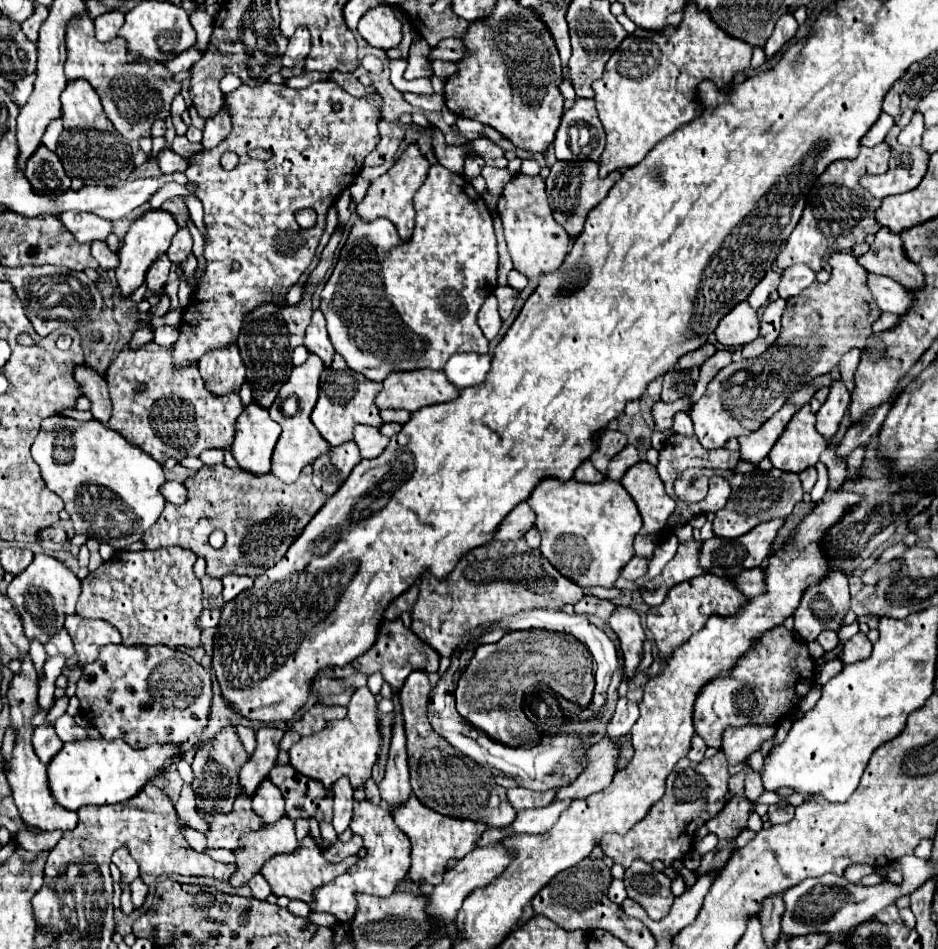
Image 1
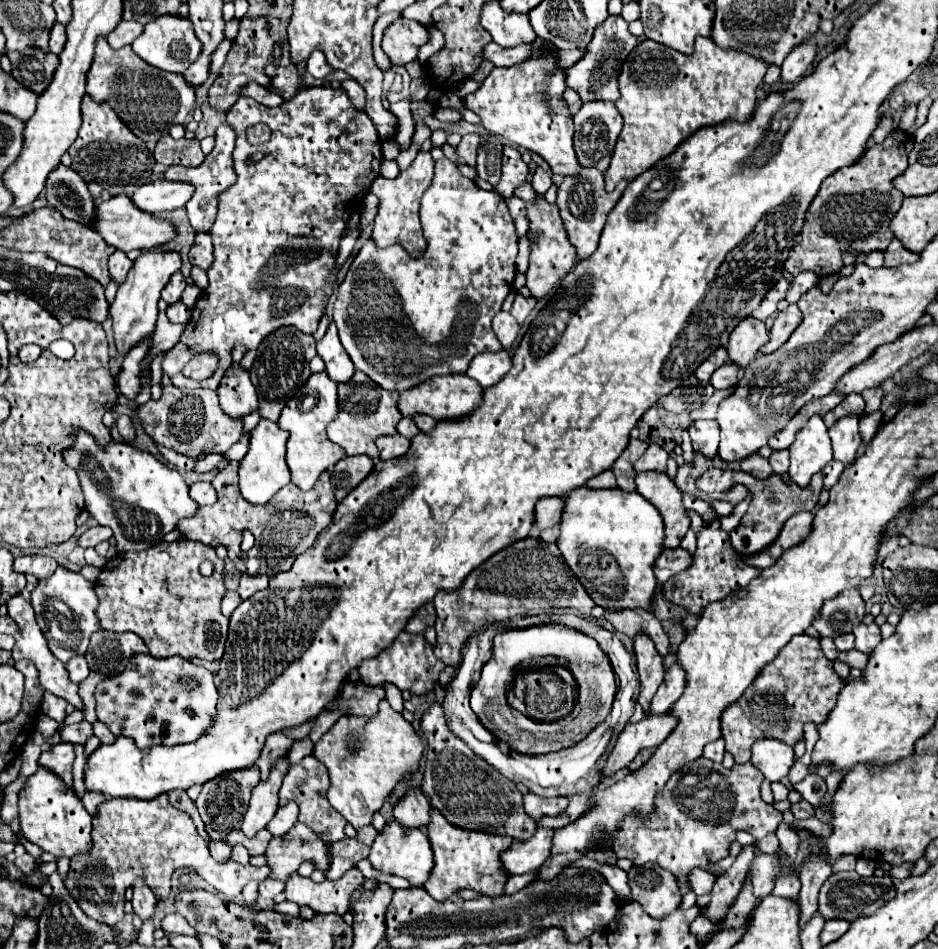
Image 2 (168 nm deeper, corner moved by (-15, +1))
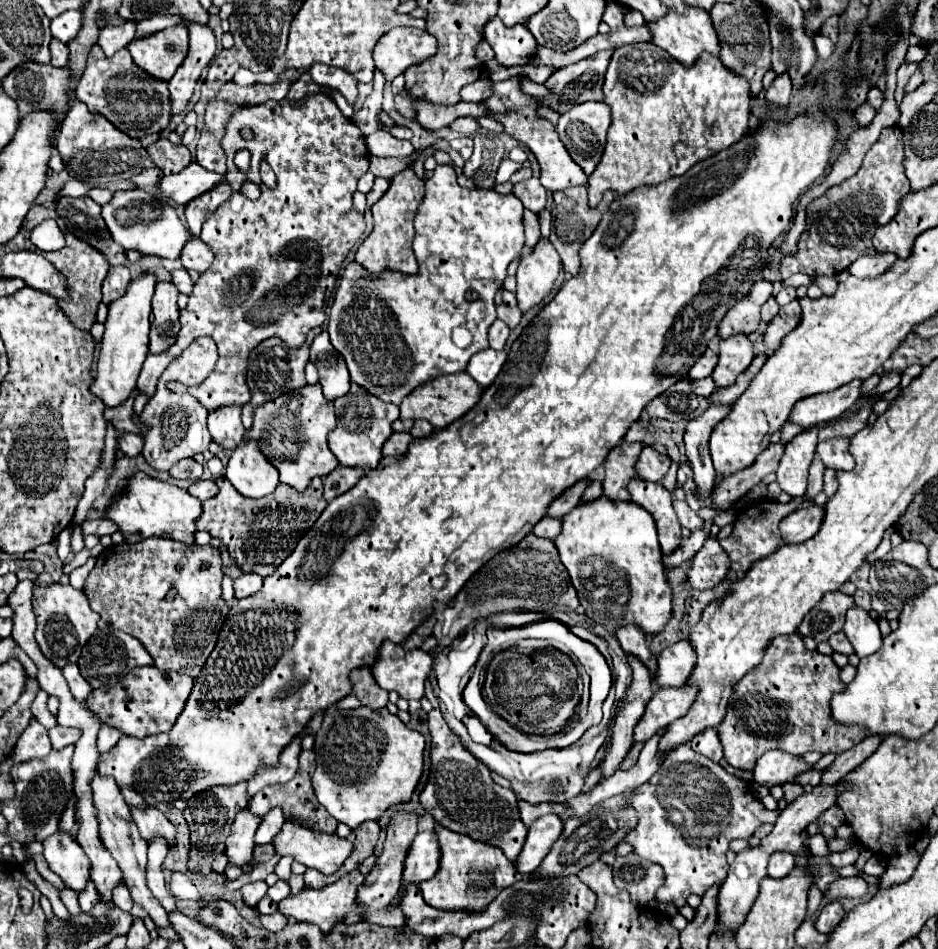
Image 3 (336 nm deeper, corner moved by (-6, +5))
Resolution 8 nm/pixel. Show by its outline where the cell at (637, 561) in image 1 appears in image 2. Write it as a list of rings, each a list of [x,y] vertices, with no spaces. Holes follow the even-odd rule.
[[[664,548],[662,554],[656,558],[654,576],[656,576],[658,584],[664,584],[670,576],[688,568],[688,564],[692,564],[692,556],[686,550],[682,550],[682,548]]]

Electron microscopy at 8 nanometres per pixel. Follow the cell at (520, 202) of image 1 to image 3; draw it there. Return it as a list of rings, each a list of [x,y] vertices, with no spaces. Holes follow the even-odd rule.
[[[541,240],[533,254],[521,258],[517,270],[517,304],[525,314],[533,306],[541,304],[543,298],[551,292],[555,278],[561,270],[561,260],[549,240]]]

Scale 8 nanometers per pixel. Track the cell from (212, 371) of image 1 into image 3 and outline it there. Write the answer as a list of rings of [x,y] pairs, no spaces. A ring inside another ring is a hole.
[[[219,408],[209,414],[207,430],[211,440],[223,450],[233,450],[241,444],[245,428],[241,424],[241,408]]]

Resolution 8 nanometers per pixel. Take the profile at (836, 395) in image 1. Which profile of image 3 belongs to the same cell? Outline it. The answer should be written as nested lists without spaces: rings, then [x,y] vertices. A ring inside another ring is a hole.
[[[831,438],[827,442],[819,442],[817,454],[821,456],[823,464],[831,470],[851,470],[855,466],[853,456],[849,454],[847,438]]]

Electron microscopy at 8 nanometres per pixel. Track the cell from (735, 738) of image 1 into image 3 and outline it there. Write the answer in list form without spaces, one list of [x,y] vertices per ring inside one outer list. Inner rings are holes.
[[[771,750],[759,758],[753,776],[757,784],[771,788],[775,784],[783,786],[787,782],[797,782],[797,776],[807,770],[813,770],[813,764],[807,764],[803,758],[791,756],[781,750]]]

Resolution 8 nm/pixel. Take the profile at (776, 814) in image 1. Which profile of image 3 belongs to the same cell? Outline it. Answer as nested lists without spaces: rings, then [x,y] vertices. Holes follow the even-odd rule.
[[[689,744],[675,748],[667,760],[655,772],[655,799],[647,798],[647,784],[643,784],[631,798],[631,806],[639,814],[637,828],[625,838],[635,846],[635,852],[651,862],[657,862],[665,870],[665,884],[657,892],[657,902],[673,904],[677,908],[687,904],[691,894],[703,896],[711,886],[721,886],[727,876],[725,852],[733,838],[751,838],[755,828],[761,824],[773,824],[779,810],[765,810],[763,804],[749,792],[747,782],[725,772],[719,764],[711,764],[705,756],[697,754]]]

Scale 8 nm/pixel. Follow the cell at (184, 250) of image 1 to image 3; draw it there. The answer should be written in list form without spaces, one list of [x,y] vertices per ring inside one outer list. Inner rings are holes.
[[[201,238],[191,240],[191,244],[185,244],[183,256],[181,256],[181,264],[187,270],[205,272],[211,266],[211,262],[213,262],[213,252]]]

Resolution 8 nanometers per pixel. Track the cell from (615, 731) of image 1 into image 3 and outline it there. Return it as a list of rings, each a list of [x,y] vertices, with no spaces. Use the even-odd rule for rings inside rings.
[[[681,640],[681,642],[665,648],[659,656],[655,684],[659,688],[683,686],[689,680],[689,676],[695,668],[695,662],[697,662],[697,654],[689,640]]]

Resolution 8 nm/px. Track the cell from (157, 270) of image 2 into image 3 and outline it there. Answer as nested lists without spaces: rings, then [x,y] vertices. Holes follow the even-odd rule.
[[[141,274],[141,278],[129,284],[127,294],[109,306],[105,334],[101,340],[97,378],[91,386],[91,392],[97,398],[101,398],[105,406],[121,406],[137,386],[141,366],[149,354],[147,348],[149,328],[151,328],[149,316],[151,316],[151,298],[153,298],[155,284],[157,284],[155,276]]]

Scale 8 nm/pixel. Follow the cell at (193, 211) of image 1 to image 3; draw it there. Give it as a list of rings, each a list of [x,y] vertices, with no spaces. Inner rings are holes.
[[[191,162],[185,170],[173,176],[163,176],[159,182],[161,196],[173,200],[175,204],[189,204],[197,196],[213,190],[217,184],[223,182],[223,174],[209,172],[201,168],[197,162]]]

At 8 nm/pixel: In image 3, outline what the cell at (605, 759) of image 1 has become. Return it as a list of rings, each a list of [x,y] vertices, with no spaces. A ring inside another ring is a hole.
[[[679,686],[679,688],[659,688],[649,700],[643,718],[635,726],[635,742],[647,742],[659,728],[667,728],[679,716],[687,712],[697,696],[697,688]]]

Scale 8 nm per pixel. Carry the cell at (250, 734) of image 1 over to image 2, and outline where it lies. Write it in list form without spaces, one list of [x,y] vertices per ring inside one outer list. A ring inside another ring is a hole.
[[[274,732],[266,738],[266,744],[262,748],[262,754],[258,758],[258,766],[260,766],[260,772],[262,772],[262,778],[266,780],[268,778],[268,772],[270,772],[270,766],[284,754],[288,754],[288,750],[292,748],[294,740],[288,738],[284,732]]]

